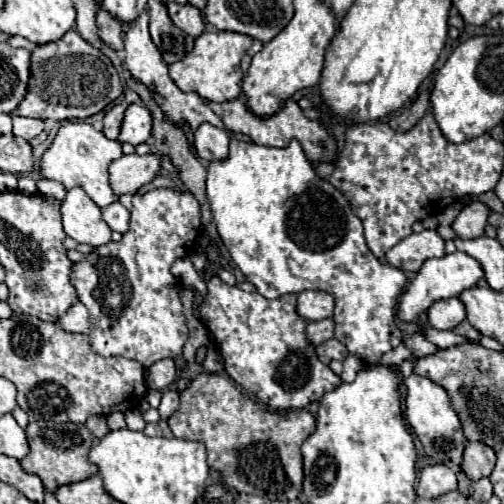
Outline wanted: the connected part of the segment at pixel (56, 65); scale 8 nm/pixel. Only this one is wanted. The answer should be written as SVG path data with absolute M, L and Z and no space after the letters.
M68 31L60 41L46 43L32 51L28 93L14 111L14 115L54 121L86 119L90 115L100 113L106 105L116 101L120 93L122 83L110 59L100 49L84 41L76 31Z

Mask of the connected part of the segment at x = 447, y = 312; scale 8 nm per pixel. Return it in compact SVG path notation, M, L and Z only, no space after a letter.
M450 297L450 299L436 301L428 309L428 319L426 319L424 327L432 327L438 331L452 331L464 319L466 319L464 305L460 303L458 297Z

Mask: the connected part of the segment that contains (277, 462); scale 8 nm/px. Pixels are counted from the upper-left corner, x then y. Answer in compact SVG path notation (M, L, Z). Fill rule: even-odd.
M202 373L190 381L190 385L180 393L180 407L168 419L168 425L174 437L180 439L194 439L206 445L208 465L212 471L224 475L224 483L234 487L240 493L260 495L270 501L290 501L298 499L302 493L302 453L300 447L316 429L316 419L312 413L304 409L284 409L284 411L270 411L260 407L254 399L244 395L230 377L218 373Z

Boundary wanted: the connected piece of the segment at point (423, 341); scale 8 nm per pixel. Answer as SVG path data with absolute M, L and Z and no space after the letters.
M406 335L404 343L414 351L414 357L428 357L438 351L438 347L422 335Z

